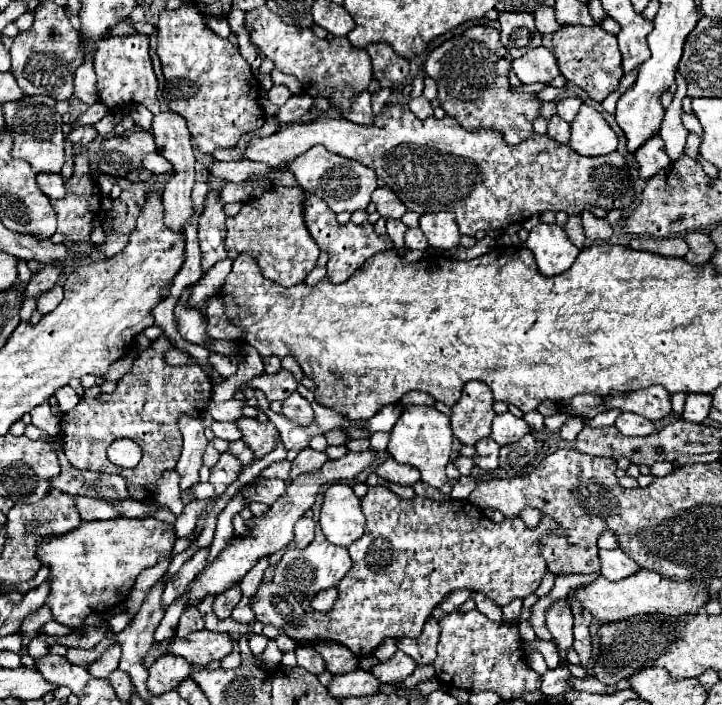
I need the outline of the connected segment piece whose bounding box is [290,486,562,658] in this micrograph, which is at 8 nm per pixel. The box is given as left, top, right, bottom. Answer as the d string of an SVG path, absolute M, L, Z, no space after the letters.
M368 486L366 496L362 498L362 512L366 516L366 532L348 548L352 568L338 584L340 594L334 608L328 614L306 612L302 626L290 628L290 632L294 632L294 636L306 644L332 640L348 646L358 658L370 656L384 638L420 636L422 626L430 618L432 610L454 590L466 588L472 592L482 592L498 606L506 606L514 598L526 598L528 594L536 592L546 572L546 562L538 552L536 542L546 532L562 534L562 530L554 526L548 516L542 518L536 530L528 530L520 518L496 524L468 500L434 502L422 496L400 500L400 496L386 486Z

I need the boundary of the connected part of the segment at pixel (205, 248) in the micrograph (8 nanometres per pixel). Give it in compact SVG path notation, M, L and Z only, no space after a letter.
M210 178L212 192L208 194L204 212L198 222L198 242L202 250L202 272L208 272L210 266L214 266L220 260L226 260L226 248L224 248L224 236L226 236L226 214L222 212L222 202L220 202L220 188L222 180L220 178Z

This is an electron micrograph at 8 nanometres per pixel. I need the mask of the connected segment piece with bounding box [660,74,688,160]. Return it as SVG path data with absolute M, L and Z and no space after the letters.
M680 74L676 76L676 84L678 84L678 92L674 94L674 102L666 108L666 114L664 114L664 120L662 120L662 128L660 128L660 136L666 142L666 150L668 150L668 156L672 160L676 160L678 154L682 154L682 150L686 146L686 136L688 136L688 130L684 128L684 124L680 120L682 98L686 96L684 80L680 78Z

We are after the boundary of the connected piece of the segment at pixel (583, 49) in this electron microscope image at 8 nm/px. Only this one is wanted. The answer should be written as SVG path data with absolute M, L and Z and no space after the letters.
M598 24L594 26L560 26L552 34L554 54L560 64L562 76L572 82L574 86L580 86L594 98L596 102L602 102L610 92L616 90L620 78L622 78L622 64L620 64L620 52L616 44L616 36L602 30Z

